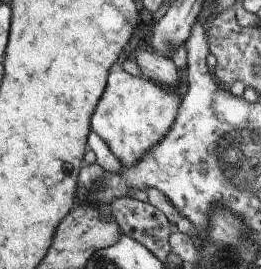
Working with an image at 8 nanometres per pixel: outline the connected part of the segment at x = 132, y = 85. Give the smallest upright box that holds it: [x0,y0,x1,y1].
[91,62,183,167]

